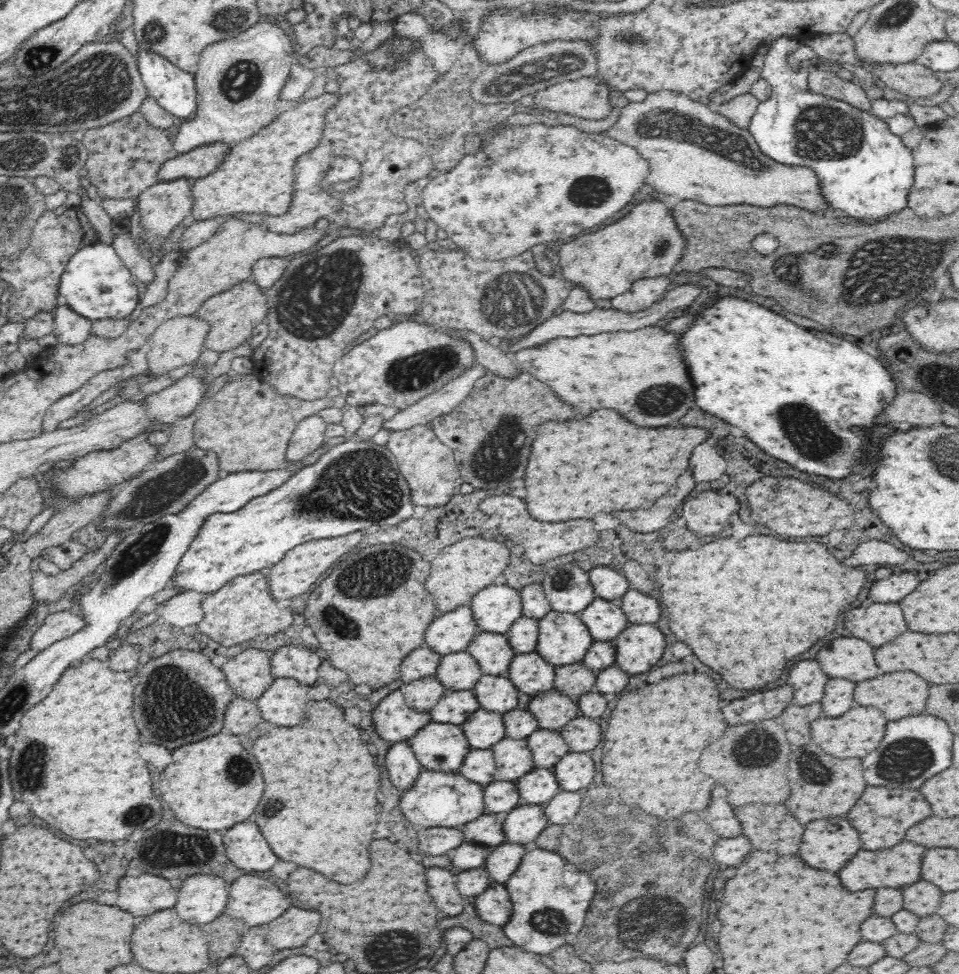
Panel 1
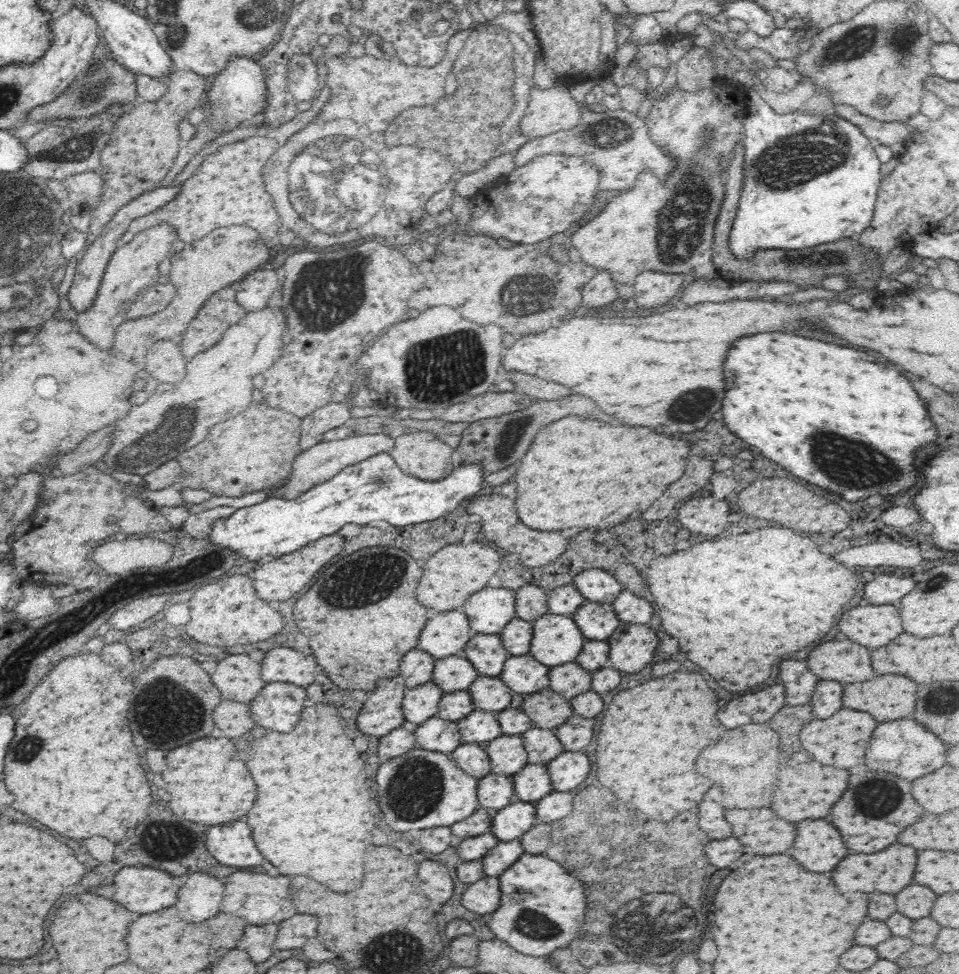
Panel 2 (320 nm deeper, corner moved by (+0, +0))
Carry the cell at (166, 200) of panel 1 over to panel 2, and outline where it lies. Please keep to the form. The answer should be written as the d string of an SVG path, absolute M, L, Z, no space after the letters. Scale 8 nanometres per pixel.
M158 225L137 234L132 241L120 245L112 253L92 306L82 312L72 312L69 316L76 331L84 337L84 340L102 350L113 347L115 330L122 322L127 321L127 310L130 308L128 304L138 294L136 288L156 284L154 278L160 276L158 265L170 257L170 248L174 240L176 240L174 227Z

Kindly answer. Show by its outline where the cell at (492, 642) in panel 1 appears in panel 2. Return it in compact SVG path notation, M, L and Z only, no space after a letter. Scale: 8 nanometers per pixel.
M473 634L466 644L462 656L474 665L479 676L498 676L508 660L508 652L504 650L499 635Z

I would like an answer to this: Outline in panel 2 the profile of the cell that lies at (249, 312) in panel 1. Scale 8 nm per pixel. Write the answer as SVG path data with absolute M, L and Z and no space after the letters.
M222 288L218 294L208 298L180 340L184 356L194 356L214 346L226 329L246 316L246 310L236 302L234 296L236 292L232 288Z

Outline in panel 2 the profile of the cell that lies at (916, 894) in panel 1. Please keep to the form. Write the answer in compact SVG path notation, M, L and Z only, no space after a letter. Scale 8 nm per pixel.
M906 886L900 894L896 894L896 902L898 902L898 912L912 918L915 922L916 918L924 918L930 914L932 906L934 906L936 894L926 888L926 886Z

